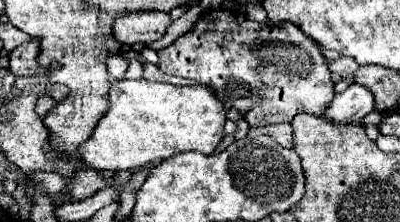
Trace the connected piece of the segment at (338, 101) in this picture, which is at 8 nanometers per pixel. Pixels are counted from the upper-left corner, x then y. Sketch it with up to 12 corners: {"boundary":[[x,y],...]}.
{"boundary":[[350,84],[336,94],[326,118],[358,124],[374,110],[374,94]]}

